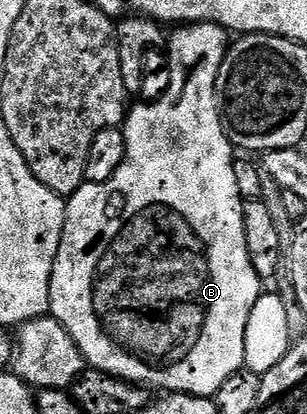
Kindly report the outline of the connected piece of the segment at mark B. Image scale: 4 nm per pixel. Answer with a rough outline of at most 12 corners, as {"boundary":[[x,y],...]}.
{"boundary":[[189,24],[114,178],[64,205],[50,315],[85,361],[215,397],[262,294]]}

